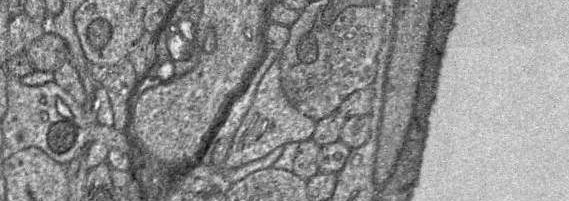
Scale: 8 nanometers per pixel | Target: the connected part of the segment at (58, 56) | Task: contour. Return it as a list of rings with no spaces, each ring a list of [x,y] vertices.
[[[46,31],[35,40],[25,54],[35,71],[41,72],[54,72],[70,59],[65,40],[53,31]]]

